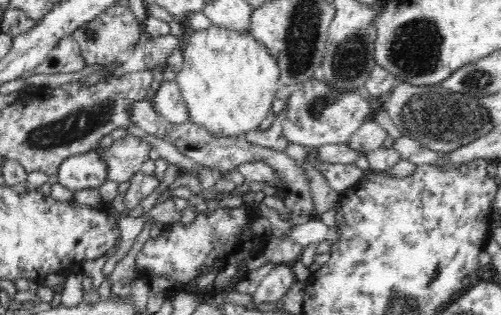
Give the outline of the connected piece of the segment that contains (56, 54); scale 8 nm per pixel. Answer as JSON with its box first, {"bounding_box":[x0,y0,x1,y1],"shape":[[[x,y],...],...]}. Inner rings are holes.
{"bounding_box":[32,35,86,74],"shape":[[[67,35],[58,41],[58,44],[50,51],[48,58],[37,65],[32,70],[32,74],[76,73],[76,71],[82,71],[86,66],[86,61],[82,58],[79,44],[74,35]]]}

